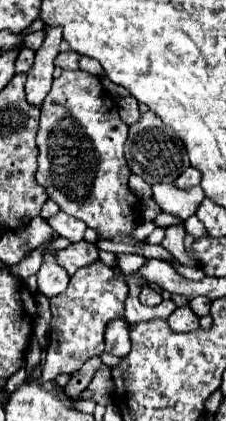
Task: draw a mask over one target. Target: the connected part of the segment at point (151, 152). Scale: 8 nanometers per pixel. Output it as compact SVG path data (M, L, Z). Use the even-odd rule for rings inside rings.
M142 113L142 119L138 119L134 125L130 125L128 141L124 145L124 155L130 171L142 179L146 179L150 185L156 183L172 183L178 179L180 173L184 173L190 167L190 161L186 157L184 143L176 137L176 133L162 125L162 121L152 113Z

